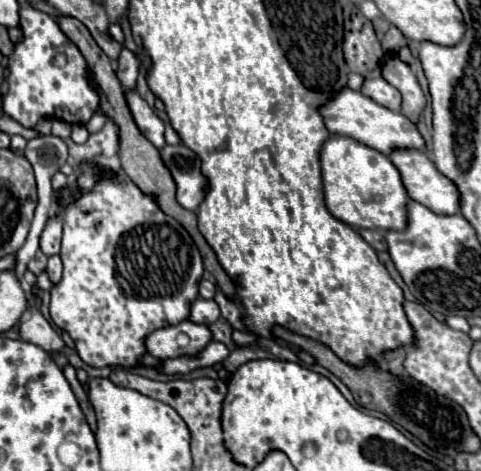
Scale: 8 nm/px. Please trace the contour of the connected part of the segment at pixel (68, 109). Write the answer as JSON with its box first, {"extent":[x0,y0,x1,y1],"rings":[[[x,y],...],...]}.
{"extent":[3,5,99,127],"rings":[[[29,5],[19,11],[19,27],[23,39],[9,55],[9,89],[3,97],[3,111],[23,127],[35,127],[43,117],[85,125],[99,111],[99,93],[89,79],[87,61],[77,45],[67,39],[51,15]]]}

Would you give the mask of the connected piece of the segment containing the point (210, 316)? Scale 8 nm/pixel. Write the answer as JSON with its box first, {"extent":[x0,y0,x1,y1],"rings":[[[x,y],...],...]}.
{"extent":[191,297,221,325],"rings":[[[197,297],[195,303],[191,305],[191,321],[193,323],[203,323],[203,325],[211,325],[219,319],[221,311],[219,311],[219,305],[213,301],[213,299],[201,299]]]}

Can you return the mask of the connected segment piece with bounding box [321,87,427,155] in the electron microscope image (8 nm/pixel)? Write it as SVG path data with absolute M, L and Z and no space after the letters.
M345 87L327 105L323 105L321 115L325 119L325 127L329 129L331 135L351 137L371 149L381 151L383 155L391 155L397 149L419 149L419 151L427 149L423 135L417 131L417 127L411 119L407 119L401 113L385 109L383 105L375 103L371 97L367 97L359 91L353 91L349 87Z

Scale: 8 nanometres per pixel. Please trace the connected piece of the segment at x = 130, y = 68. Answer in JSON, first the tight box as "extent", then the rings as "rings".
{"extent":[117,49,141,89],"rings":[[[129,49],[121,51],[119,65],[117,65],[117,77],[121,77],[121,83],[125,85],[125,89],[135,89],[139,65],[141,65],[139,57],[133,51],[129,51]]]}

